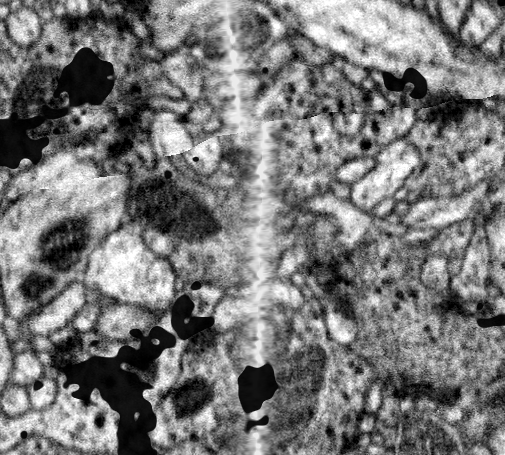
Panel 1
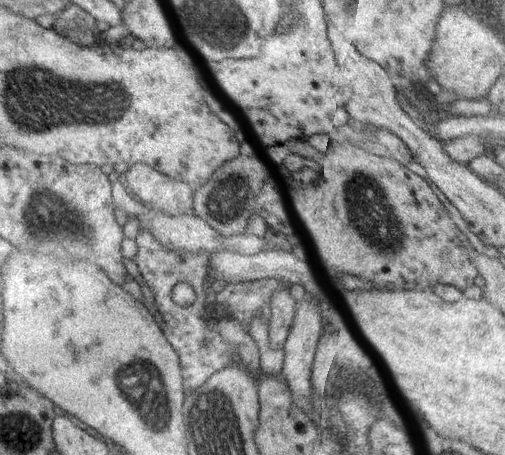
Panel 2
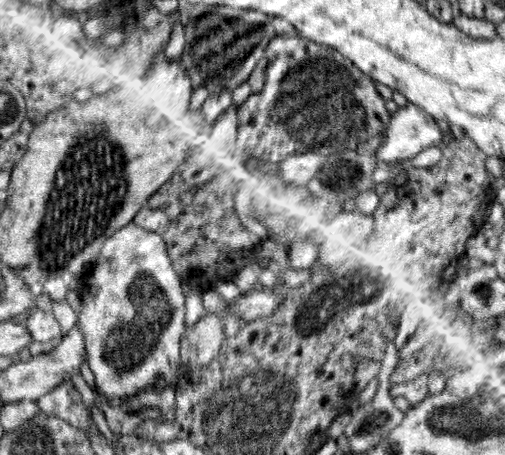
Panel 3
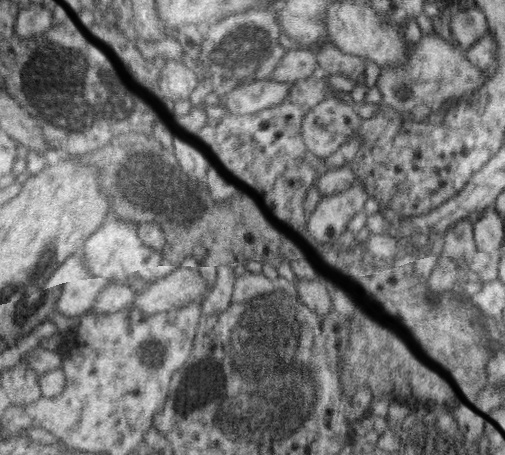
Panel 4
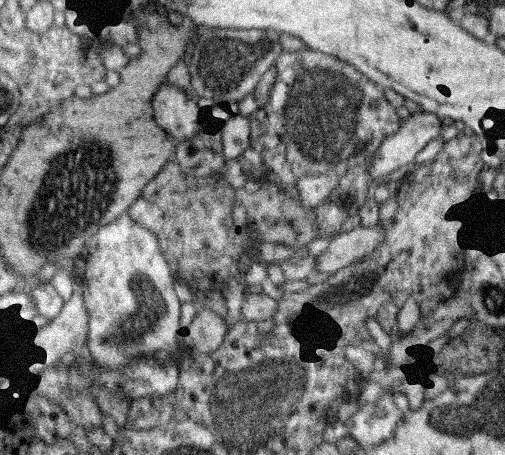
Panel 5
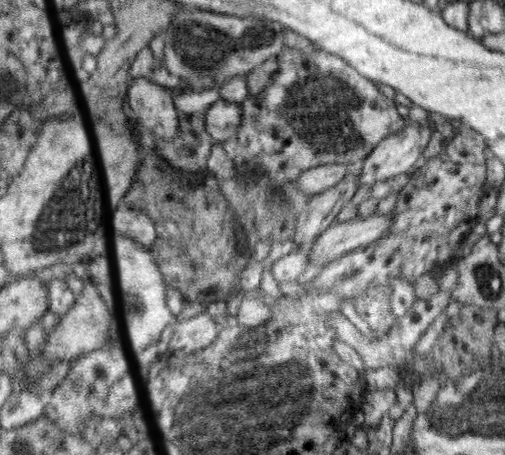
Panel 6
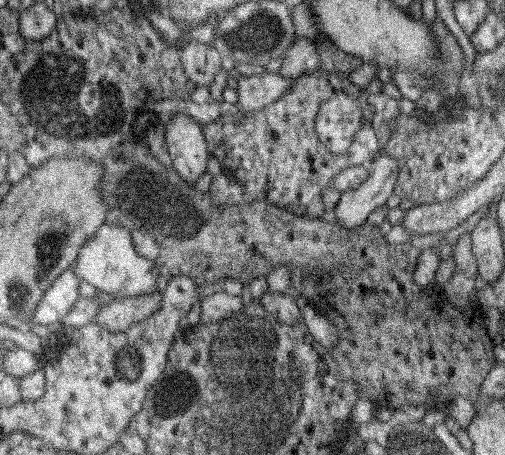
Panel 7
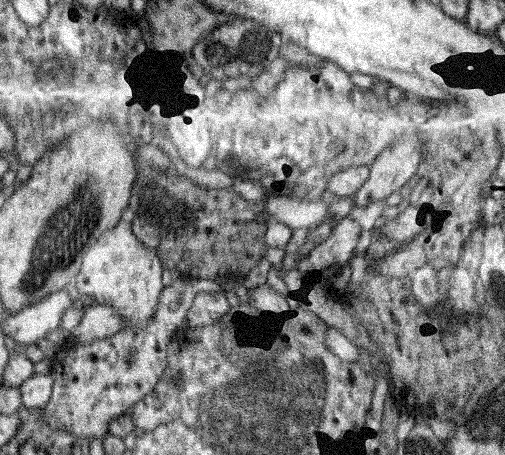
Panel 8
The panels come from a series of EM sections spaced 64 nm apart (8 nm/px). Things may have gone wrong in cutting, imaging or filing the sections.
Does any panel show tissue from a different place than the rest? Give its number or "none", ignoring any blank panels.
2

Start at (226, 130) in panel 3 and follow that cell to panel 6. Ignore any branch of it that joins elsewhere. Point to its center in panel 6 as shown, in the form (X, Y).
(223, 120)

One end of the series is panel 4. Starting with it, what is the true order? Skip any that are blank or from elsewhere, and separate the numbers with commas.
4, 7, 1, 8, 6, 5, 3

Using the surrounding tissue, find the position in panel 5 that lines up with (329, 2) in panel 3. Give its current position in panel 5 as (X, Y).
(340, 12)

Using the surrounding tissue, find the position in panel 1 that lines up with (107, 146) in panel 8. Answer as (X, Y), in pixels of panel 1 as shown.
(82, 157)

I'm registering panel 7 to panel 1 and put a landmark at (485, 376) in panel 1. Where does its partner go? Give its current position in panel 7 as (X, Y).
(473, 385)

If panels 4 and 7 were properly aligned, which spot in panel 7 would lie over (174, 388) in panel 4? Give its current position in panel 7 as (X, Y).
(149, 397)

